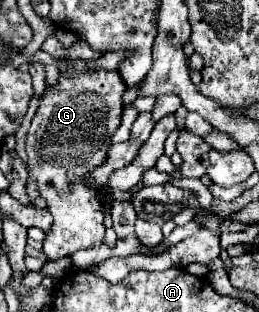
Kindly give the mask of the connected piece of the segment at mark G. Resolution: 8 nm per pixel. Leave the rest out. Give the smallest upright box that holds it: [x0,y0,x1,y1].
[26,35,126,261]

